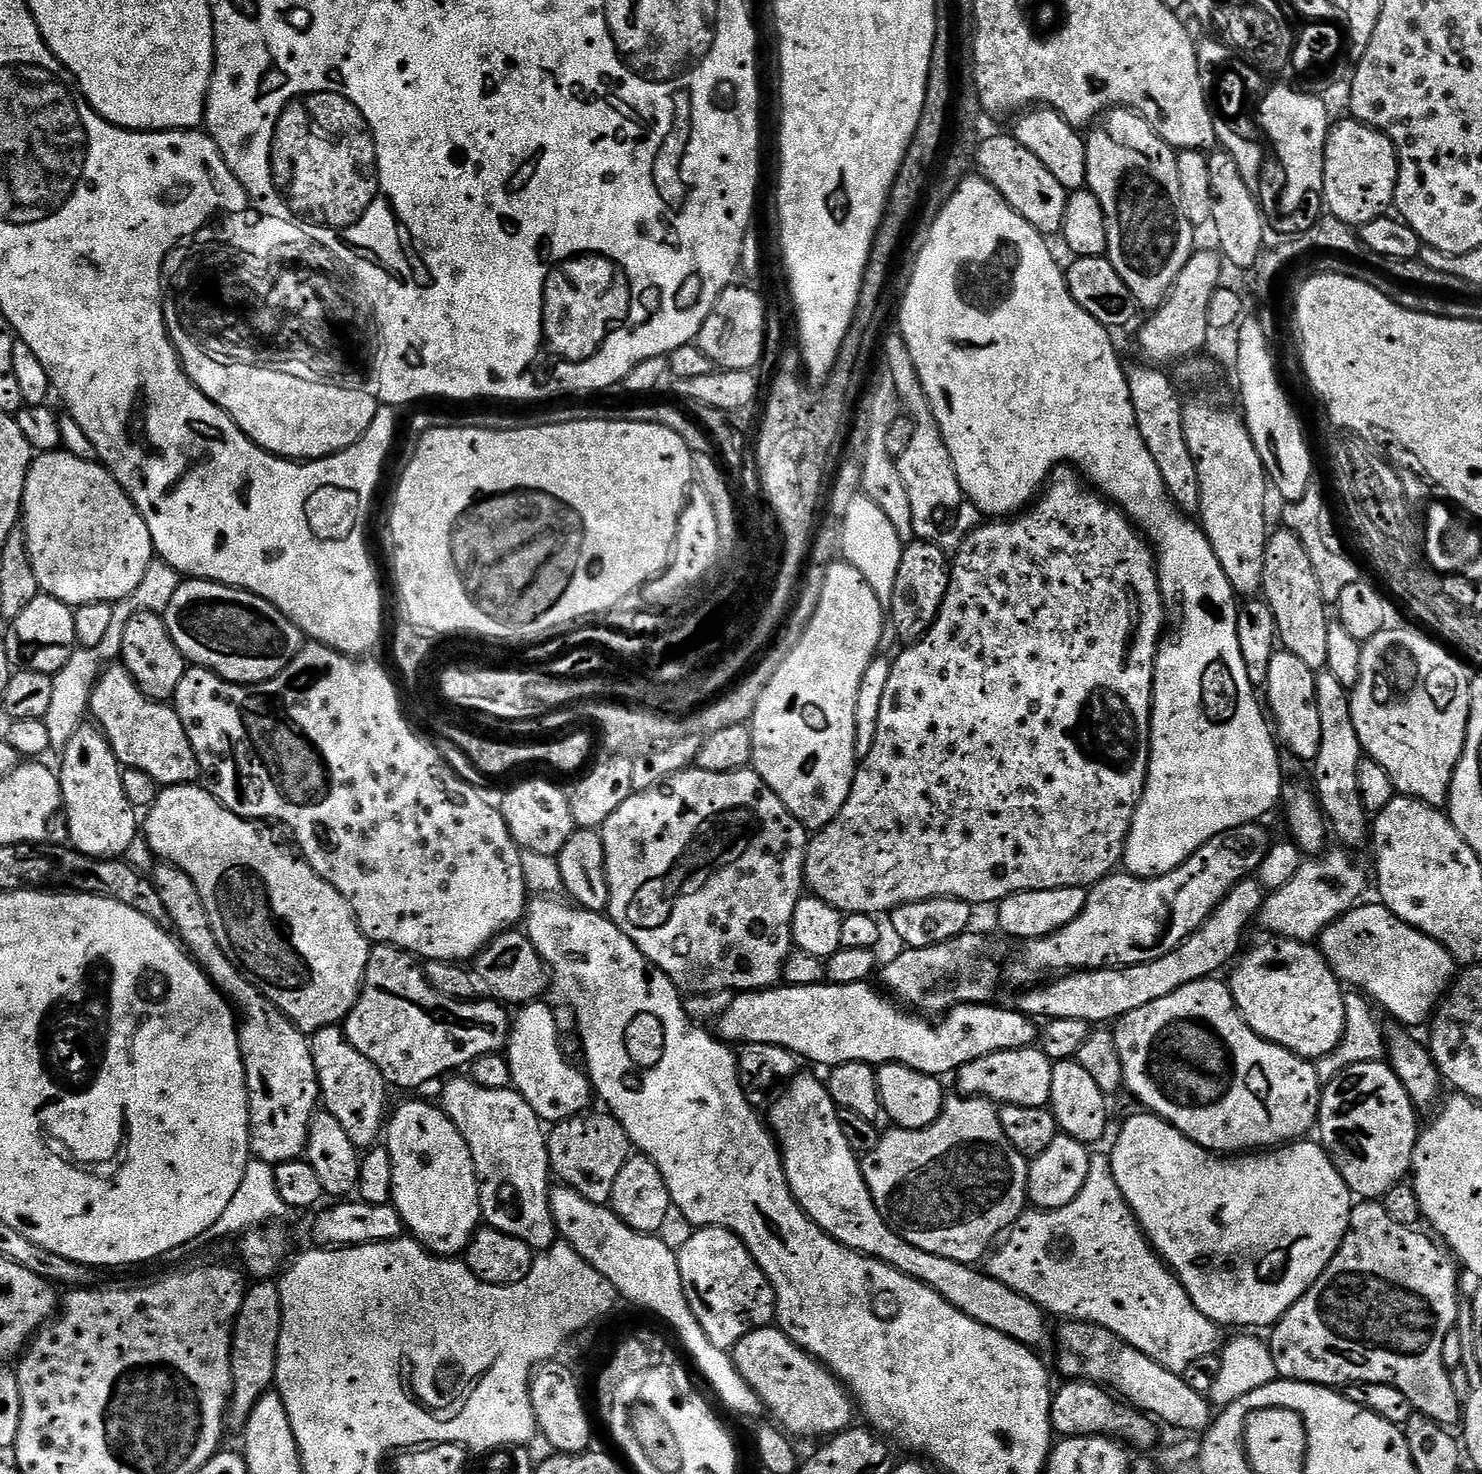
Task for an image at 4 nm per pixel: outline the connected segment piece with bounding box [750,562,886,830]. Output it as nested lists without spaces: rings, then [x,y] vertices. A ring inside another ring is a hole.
[[[833,562],[824,575],[822,594],[814,618],[806,626],[802,638],[786,654],[782,666],[774,670],[774,678],[762,690],[758,706],[754,706],[750,727],[752,729],[751,767],[778,794],[778,798],[809,830],[825,828],[835,818],[838,810],[852,792],[856,777],[856,707],[858,690],[866,666],[877,659],[880,639],[886,623],[885,609],[881,608],[874,590],[862,578],[853,564]]]

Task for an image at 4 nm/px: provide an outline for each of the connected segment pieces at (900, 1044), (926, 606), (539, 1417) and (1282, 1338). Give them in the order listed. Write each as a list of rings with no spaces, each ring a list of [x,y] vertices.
[[[825,982],[741,992],[734,996],[730,1008],[715,1021],[715,1031],[719,1039],[732,1046],[782,1046],[798,1058],[804,1059],[805,1056],[816,1064],[905,1064],[910,1070],[937,1078],[951,1077],[962,1066],[986,1054],[1030,1048],[1037,1043],[1037,1021],[1015,1007],[999,1008],[996,1002],[959,1004],[957,1008],[943,1013],[942,1018],[937,1019],[940,1021],[935,1028],[928,1021],[931,1019],[920,1014],[909,1014],[879,987],[871,988],[870,985],[868,982]]]
[[[916,538],[905,547],[902,562],[898,566],[898,578],[894,578],[894,594],[890,609],[890,622],[896,631],[897,641],[905,645],[914,644],[930,630],[930,626],[940,613],[948,589],[949,575],[949,557],[937,545]]]
[[[545,1362],[535,1369],[532,1383],[528,1385],[539,1435],[545,1436],[552,1450],[560,1454],[587,1452],[593,1447],[592,1420],[588,1417],[588,1408],[584,1405],[576,1374],[566,1366]]]
[[[1357,1203],[1350,1214],[1348,1233],[1344,1235],[1344,1241],[1340,1243],[1340,1249],[1336,1251],[1334,1258],[1326,1266],[1326,1270],[1322,1270],[1322,1274],[1313,1282],[1310,1290],[1306,1290],[1306,1294],[1302,1294],[1302,1298],[1298,1298],[1298,1302],[1294,1302],[1294,1306],[1290,1306],[1288,1313],[1282,1319],[1276,1321],[1271,1329],[1271,1332],[1273,1332],[1270,1347],[1277,1377],[1282,1380],[1297,1380],[1303,1384],[1321,1384],[1322,1387],[1333,1390],[1349,1384],[1398,1386],[1398,1390],[1402,1390],[1402,1394],[1406,1394],[1406,1398],[1410,1398],[1415,1411],[1421,1412],[1434,1422],[1445,1426],[1459,1425],[1462,1402],[1458,1398],[1458,1394],[1454,1394],[1451,1371],[1442,1362],[1442,1342],[1446,1342],[1446,1334],[1456,1327],[1462,1293],[1460,1293],[1460,1284],[1456,1281],[1457,1265],[1454,1263],[1453,1257],[1431,1235],[1428,1236],[1423,1236],[1420,1230],[1416,1228],[1402,1226],[1402,1222],[1394,1222],[1394,1218],[1390,1218],[1390,1214],[1386,1214],[1383,1203]]]

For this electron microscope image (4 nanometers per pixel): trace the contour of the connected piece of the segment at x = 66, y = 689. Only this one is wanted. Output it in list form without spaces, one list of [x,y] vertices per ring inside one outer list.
[[[154,558],[134,594],[113,605],[109,628],[101,642],[98,642],[98,646],[96,648],[77,647],[70,662],[66,662],[66,666],[62,666],[62,670],[58,670],[52,677],[54,690],[50,697],[50,706],[46,709],[43,719],[46,722],[46,731],[50,734],[53,749],[63,750],[70,742],[70,738],[74,738],[74,730],[78,730],[89,719],[92,691],[99,682],[100,674],[106,665],[113,663],[119,657],[126,623],[138,611],[162,614],[168,608],[171,598],[177,593],[180,583],[182,583],[182,576],[176,568],[170,567],[164,560]]]

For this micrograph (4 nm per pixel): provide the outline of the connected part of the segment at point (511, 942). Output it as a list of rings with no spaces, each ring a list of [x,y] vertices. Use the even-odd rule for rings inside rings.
[[[509,930],[496,936],[474,957],[474,971],[482,978],[485,989],[505,1005],[523,1006],[539,1000],[550,988],[550,973],[547,964],[538,954],[534,942],[523,931]]]

